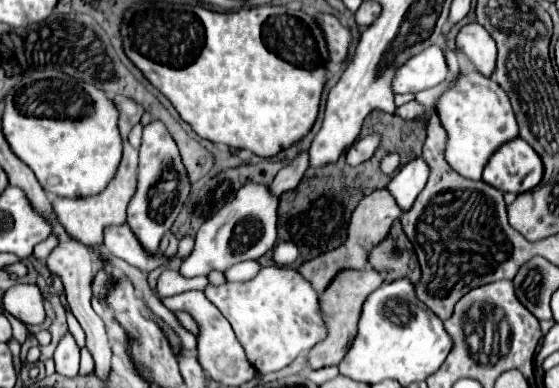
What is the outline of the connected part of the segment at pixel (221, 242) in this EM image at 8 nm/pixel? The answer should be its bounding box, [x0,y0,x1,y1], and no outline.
[182,182,278,276]

